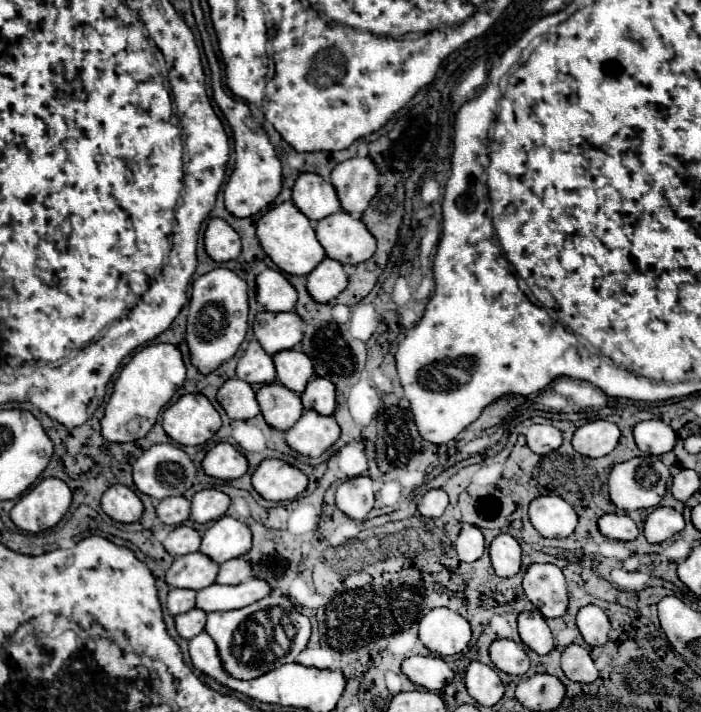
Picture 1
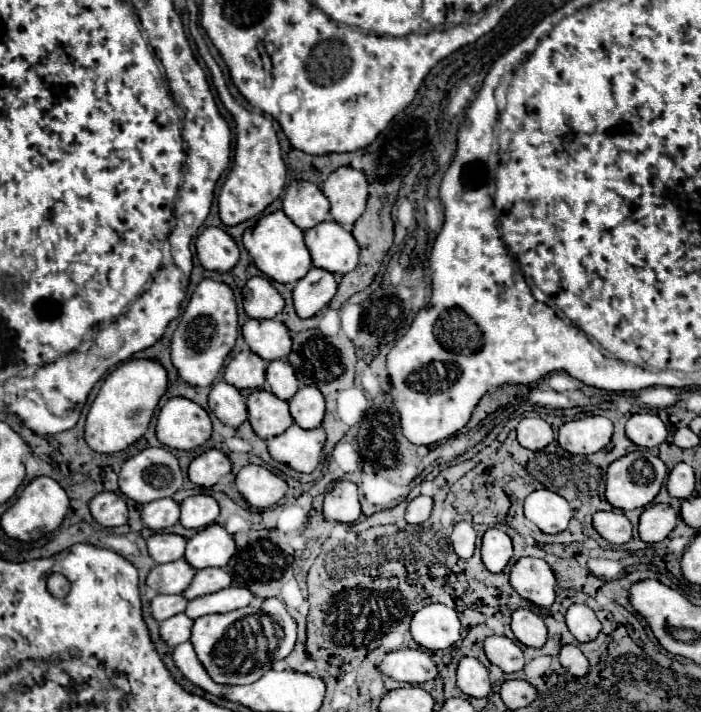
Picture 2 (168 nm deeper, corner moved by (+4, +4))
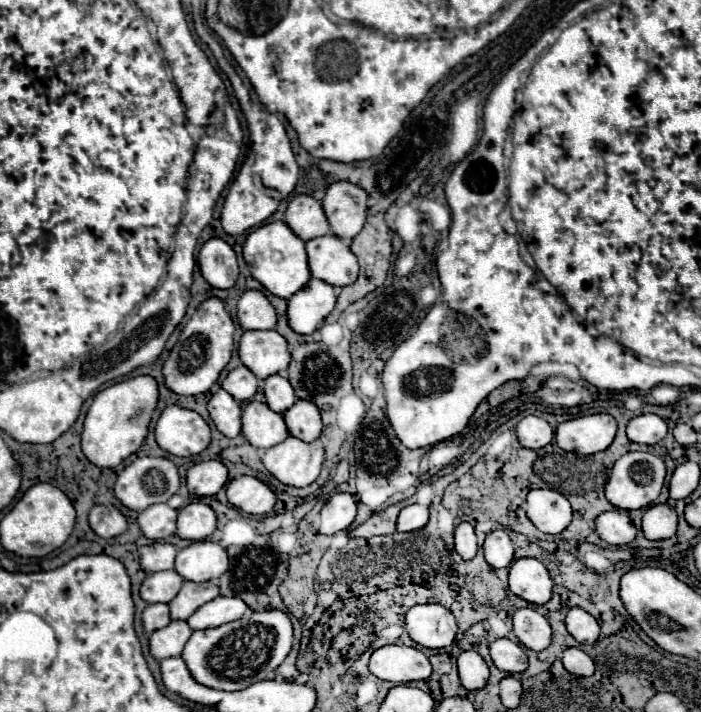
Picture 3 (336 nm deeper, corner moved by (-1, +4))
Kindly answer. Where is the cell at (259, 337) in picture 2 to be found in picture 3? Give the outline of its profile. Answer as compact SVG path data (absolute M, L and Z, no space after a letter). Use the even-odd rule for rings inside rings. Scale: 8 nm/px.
M246 330L240 338L240 360L258 378L280 374L290 364L286 338L276 330Z

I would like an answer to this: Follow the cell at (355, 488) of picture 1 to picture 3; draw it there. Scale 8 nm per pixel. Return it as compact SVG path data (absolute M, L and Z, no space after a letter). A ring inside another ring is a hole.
M336 492L324 504L320 514L318 532L322 534L336 534L346 530L356 518L356 500L348 492Z

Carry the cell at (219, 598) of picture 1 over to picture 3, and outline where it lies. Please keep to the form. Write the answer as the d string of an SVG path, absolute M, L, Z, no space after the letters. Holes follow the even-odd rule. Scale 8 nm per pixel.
M218 596L204 606L200 606L190 618L188 624L192 630L204 630L210 626L220 626L232 620L238 620L248 610L246 602L238 596Z

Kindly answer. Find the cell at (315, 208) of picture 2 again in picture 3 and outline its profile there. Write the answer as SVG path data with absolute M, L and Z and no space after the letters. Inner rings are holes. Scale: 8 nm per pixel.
M298 194L290 200L286 210L286 224L302 240L326 236L332 232L322 204L308 194Z

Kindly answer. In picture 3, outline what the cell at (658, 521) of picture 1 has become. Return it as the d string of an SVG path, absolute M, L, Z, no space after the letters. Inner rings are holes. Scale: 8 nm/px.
M654 504L644 512L642 532L648 540L666 540L676 534L678 514L668 504Z

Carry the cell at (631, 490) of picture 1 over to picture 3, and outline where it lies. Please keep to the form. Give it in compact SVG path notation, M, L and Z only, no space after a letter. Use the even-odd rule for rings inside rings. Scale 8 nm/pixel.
M628 452L622 458L618 458L612 468L612 476L606 484L606 498L616 508L622 508L622 510L638 510L638 508L650 506L662 490L664 476L666 476L666 466L660 456L650 452Z

